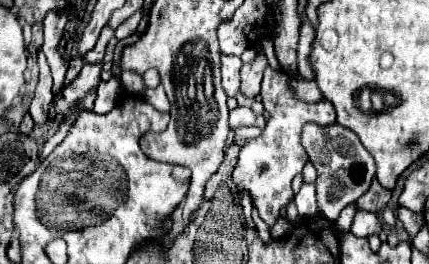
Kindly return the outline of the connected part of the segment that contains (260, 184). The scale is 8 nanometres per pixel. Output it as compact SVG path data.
M266 67L264 71L264 81L262 81L262 91L260 91L264 109L268 111L270 119L266 129L262 131L260 137L246 141L246 145L240 151L238 163L232 171L232 183L238 187L238 191L248 193L252 199L252 205L258 209L258 215L264 219L268 227L272 227L280 211L290 205L294 199L292 193L292 179L302 171L302 167L308 163L308 156L301 145L302 121L316 121L320 125L330 125L336 121L332 103L322 99L320 103L314 103L306 109L306 103L302 101L292 101L292 89L290 89L290 77L284 71L276 71L272 67Z

